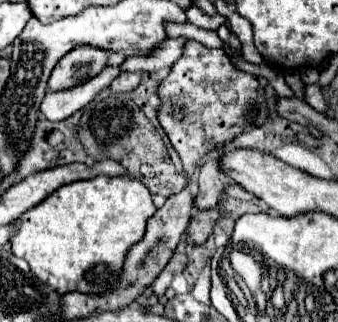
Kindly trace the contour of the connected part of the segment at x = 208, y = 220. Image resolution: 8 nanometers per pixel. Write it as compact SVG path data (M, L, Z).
M212 208L212 210L198 210L188 226L188 242L190 244L204 244L208 240L208 236L214 230L216 220L220 218L220 210Z

